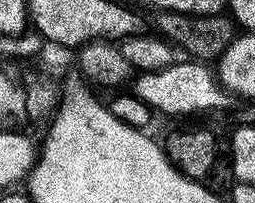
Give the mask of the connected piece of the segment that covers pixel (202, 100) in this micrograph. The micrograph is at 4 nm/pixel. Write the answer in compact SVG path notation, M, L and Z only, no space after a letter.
M198 60L172 61L158 69L140 73L134 79L135 97L142 100L152 111L163 114L207 114L210 110L223 110L233 101L232 95L223 89L216 71Z

